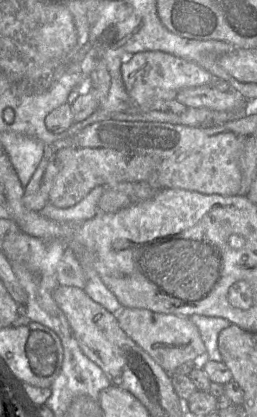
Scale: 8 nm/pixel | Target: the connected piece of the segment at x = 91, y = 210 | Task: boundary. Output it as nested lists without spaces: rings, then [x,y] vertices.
[[[96,186],[81,201],[68,208],[58,208],[47,203],[39,213],[58,222],[81,222],[98,214],[98,202],[104,192],[104,186]]]

